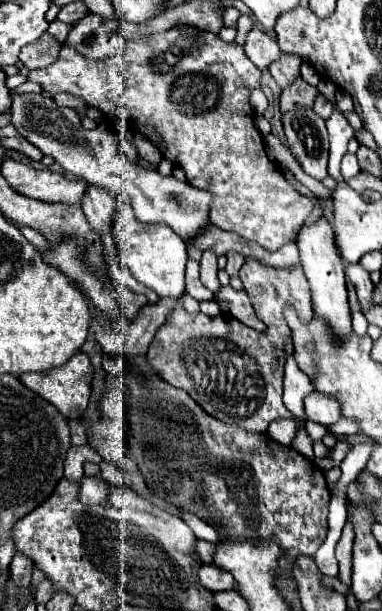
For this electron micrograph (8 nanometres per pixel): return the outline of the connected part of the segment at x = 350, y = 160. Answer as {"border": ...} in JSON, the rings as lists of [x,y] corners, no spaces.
{"border":[[[346,152],[344,158],[342,158],[342,176],[348,180],[348,176],[356,176],[358,172],[360,172],[360,166],[358,166],[356,156]]]}

